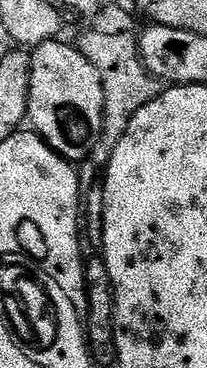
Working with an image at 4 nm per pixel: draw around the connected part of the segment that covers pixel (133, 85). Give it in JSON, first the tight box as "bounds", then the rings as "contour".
{"bounds":[78,29,162,190],"contour":[[[92,29],[84,33],[78,40],[78,48],[86,59],[98,71],[102,79],[102,91],[104,92],[104,118],[102,119],[102,135],[96,150],[85,157],[78,169],[81,190],[97,188],[102,174],[108,168],[114,147],[122,139],[130,119],[146,107],[162,91],[162,85],[157,78],[153,77],[145,67],[140,57],[140,43],[135,36],[128,33],[103,33],[100,29]]]}

